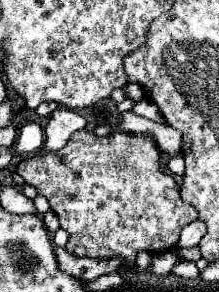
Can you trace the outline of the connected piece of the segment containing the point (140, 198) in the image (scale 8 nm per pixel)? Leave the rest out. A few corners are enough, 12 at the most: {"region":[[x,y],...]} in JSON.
{"region":[[149,133],[97,137],[17,173],[71,255],[175,249],[197,211]]}

